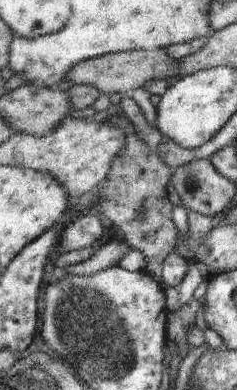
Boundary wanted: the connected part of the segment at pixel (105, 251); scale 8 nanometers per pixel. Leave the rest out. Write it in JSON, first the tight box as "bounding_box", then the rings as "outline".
{"bounding_box":[63,238,129,276],"outline":[[[109,238],[109,240],[109,242],[103,243],[100,249],[93,253],[90,259],[63,268],[65,274],[71,276],[91,276],[99,271],[118,266],[118,262],[122,259],[122,256],[129,251],[129,247],[111,238]]]}

